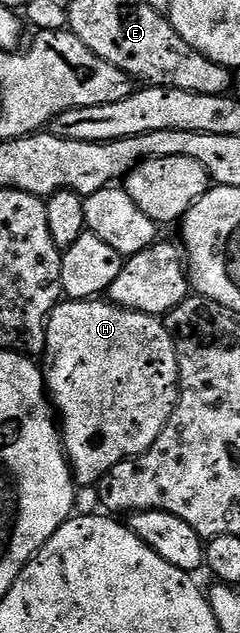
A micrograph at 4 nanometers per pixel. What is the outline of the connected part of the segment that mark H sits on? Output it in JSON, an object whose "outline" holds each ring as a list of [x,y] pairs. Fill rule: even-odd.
{"outline":[[[92,299],[89,301],[60,300],[50,317],[47,318],[47,348],[45,358],[45,380],[47,392],[52,406],[57,410],[58,420],[61,422],[63,445],[67,448],[67,459],[71,463],[71,471],[80,486],[98,486],[103,478],[117,463],[128,461],[130,457],[140,457],[163,434],[163,429],[170,423],[175,414],[175,407],[179,403],[179,356],[175,350],[175,341],[171,332],[160,318],[151,317],[147,313],[138,313],[123,309],[120,305],[113,305],[106,299]]]}

